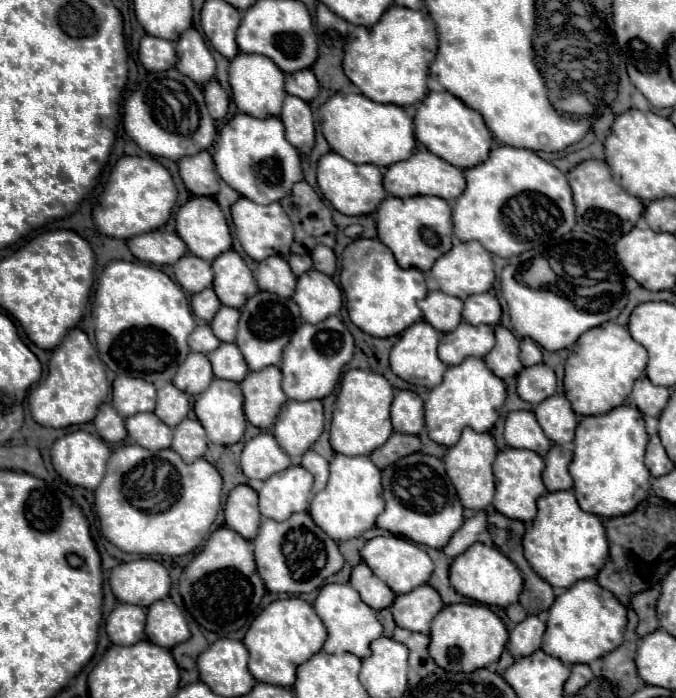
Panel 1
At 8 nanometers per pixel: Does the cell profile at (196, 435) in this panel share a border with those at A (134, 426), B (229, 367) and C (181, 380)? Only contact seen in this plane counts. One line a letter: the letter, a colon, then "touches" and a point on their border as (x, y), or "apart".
A: touches (172, 438)
B: apart
C: apart

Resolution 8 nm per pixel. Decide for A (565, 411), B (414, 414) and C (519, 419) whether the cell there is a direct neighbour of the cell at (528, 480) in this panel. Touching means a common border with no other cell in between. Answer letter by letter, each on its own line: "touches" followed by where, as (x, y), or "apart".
A: apart
B: apart
C: touches (528, 449)

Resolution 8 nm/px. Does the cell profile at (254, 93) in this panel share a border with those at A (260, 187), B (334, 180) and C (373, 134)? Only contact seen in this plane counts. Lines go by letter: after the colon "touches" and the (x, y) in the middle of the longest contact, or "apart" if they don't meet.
A: touches (258, 117)
B: apart
C: apart

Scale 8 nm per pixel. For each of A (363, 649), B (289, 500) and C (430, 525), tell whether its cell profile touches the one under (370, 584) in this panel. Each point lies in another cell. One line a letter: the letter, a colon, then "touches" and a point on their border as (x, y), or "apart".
A: touches (361, 597)
B: apart
C: apart

